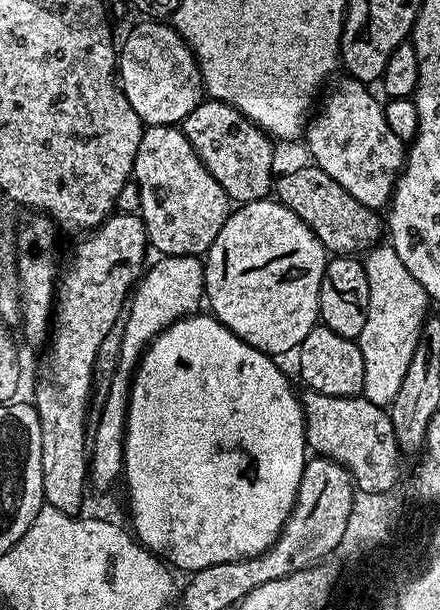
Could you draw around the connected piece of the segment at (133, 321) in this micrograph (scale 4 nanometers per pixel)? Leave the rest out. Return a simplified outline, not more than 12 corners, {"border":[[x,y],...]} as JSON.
{"border":[[161,256],[137,281],[120,325],[121,361],[91,432],[88,483],[125,466],[131,377],[153,339],[205,294],[195,256]]}

